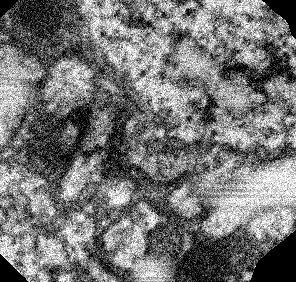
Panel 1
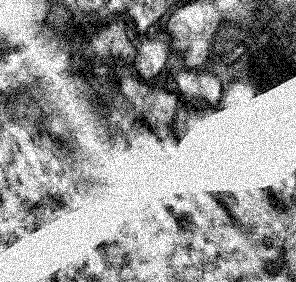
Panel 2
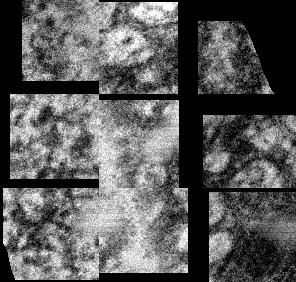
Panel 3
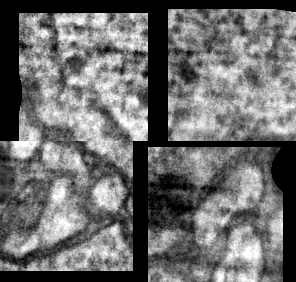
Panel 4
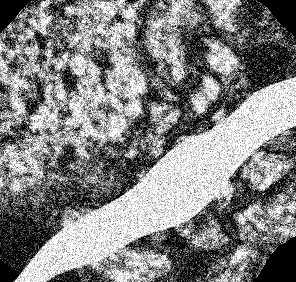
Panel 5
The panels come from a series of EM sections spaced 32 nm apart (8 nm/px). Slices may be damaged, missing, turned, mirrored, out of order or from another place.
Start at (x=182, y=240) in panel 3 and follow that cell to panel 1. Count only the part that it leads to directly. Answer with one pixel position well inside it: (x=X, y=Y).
(x=220, y=222)

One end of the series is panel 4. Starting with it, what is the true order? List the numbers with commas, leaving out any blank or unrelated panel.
4, 2, 5, 3, 1

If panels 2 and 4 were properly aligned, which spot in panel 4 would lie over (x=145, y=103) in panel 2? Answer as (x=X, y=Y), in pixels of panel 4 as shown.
(x=120, y=152)

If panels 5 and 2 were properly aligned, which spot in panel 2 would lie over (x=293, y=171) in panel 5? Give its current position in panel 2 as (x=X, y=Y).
(x=209, y=4)

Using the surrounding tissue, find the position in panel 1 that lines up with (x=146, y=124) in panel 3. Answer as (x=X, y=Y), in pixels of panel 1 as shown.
(x=114, y=146)

